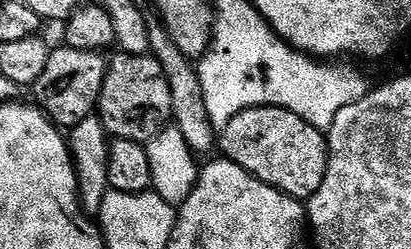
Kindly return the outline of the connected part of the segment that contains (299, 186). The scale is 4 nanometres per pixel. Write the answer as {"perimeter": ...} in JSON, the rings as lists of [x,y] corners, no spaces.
{"perimeter":[[[252,107],[231,117],[219,133],[219,151],[259,181],[302,201],[310,199],[323,185],[329,164],[326,132],[307,125],[303,117],[282,107]]]}

